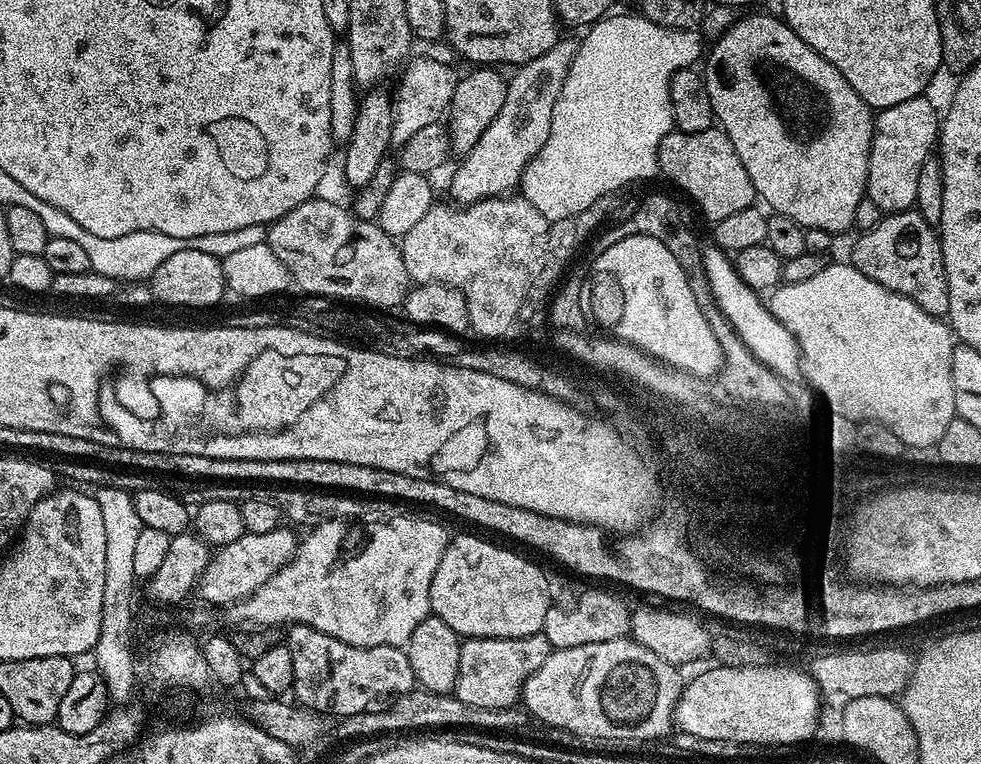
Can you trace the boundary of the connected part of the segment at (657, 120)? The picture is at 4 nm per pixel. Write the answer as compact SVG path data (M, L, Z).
M647 22L608 23L591 25L586 32L588 37L579 41L570 74L552 111L550 135L538 155L525 166L520 178L518 188L524 199L547 213L548 221L570 218L586 210L596 198L619 193L635 180L657 175L656 151L660 148L662 138L674 128L668 89L672 73L695 65L695 60L699 61L705 51L699 31L696 30L657 28Z

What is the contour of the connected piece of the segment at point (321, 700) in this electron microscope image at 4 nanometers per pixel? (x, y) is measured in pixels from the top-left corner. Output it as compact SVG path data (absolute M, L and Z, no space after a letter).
M312 634L309 637L309 640L304 640L300 644L300 656L298 652L292 657L293 680L290 687L292 692L296 691L295 699L305 708L311 708L325 717L328 715L343 718L357 715L359 712L368 712L370 706L376 704L375 700L380 700L383 696L395 698L411 693L417 687L410 670L408 655L403 647L387 644L363 648L335 640L332 636Z

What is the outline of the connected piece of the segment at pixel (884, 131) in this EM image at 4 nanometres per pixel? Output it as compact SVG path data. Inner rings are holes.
M923 94L910 98L906 102L898 102L898 106L881 108L875 113L872 125L872 145L870 146L870 158L868 159L868 186L867 199L872 200L876 208L881 208L881 213L907 212L915 205L918 194L918 174L922 174L922 166L930 158L928 152L937 147L940 135L941 117L930 106L930 102Z

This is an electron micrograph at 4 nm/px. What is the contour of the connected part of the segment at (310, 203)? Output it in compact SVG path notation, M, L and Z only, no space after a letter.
M313 198L302 202L285 216L272 221L266 228L268 249L284 263L289 277L304 291L301 293L341 302L355 302L369 309L392 308L395 304L396 307L403 305L404 298L408 295L410 281L404 258L400 255L400 249L394 243L393 237L387 236L380 229L379 223L358 220L347 207L339 208L332 200L320 199Z

